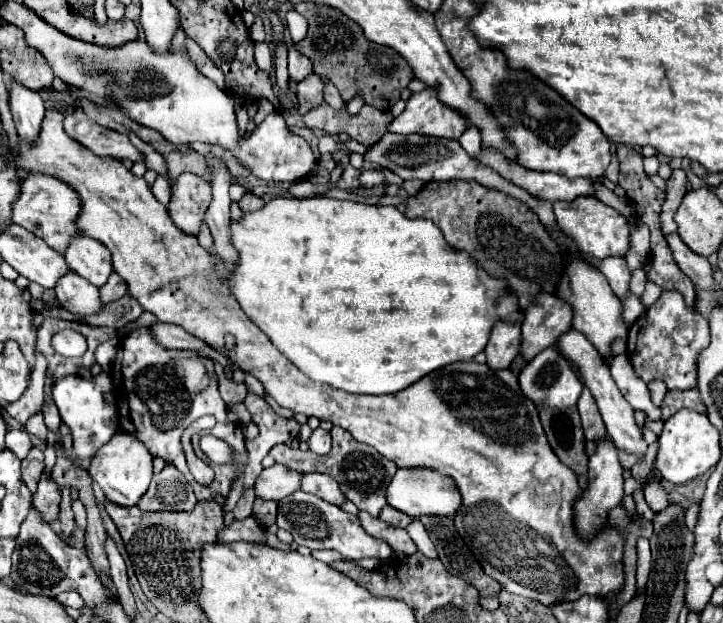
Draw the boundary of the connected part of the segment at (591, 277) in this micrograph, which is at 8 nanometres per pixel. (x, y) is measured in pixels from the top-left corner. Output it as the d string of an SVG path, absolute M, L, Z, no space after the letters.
M575 255L575 259L567 265L563 281L559 283L559 297L573 305L573 329L579 329L605 359L611 359L609 345L617 337L627 337L627 325L621 319L621 301L611 291L605 275Z

